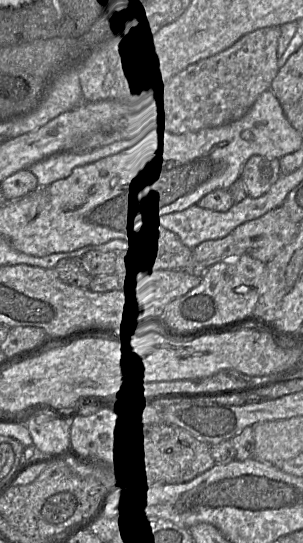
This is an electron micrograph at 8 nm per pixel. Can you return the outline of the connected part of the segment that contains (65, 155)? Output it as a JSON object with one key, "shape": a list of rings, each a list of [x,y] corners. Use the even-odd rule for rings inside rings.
{"shape":[[[121,137],[116,142],[96,148],[86,153],[63,151],[32,165],[28,170],[36,177],[39,186],[47,186],[53,182],[67,178],[74,168],[103,157],[118,153],[125,148],[129,137]]]}

